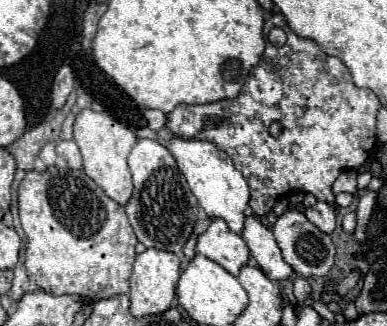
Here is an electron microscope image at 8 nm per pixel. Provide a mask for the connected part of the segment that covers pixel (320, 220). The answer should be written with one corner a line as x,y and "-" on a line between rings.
316,202
312,208
306,210
306,218
326,234
332,234
332,230
336,228
336,212
334,206
328,202

